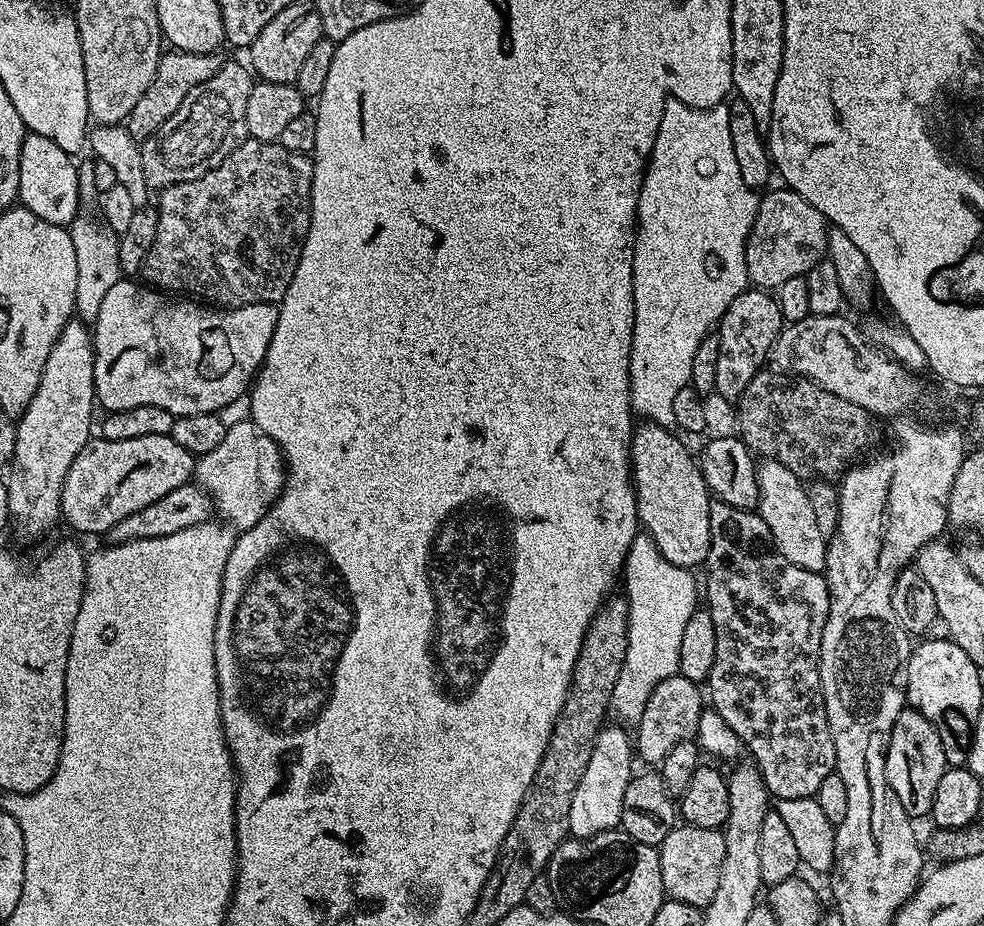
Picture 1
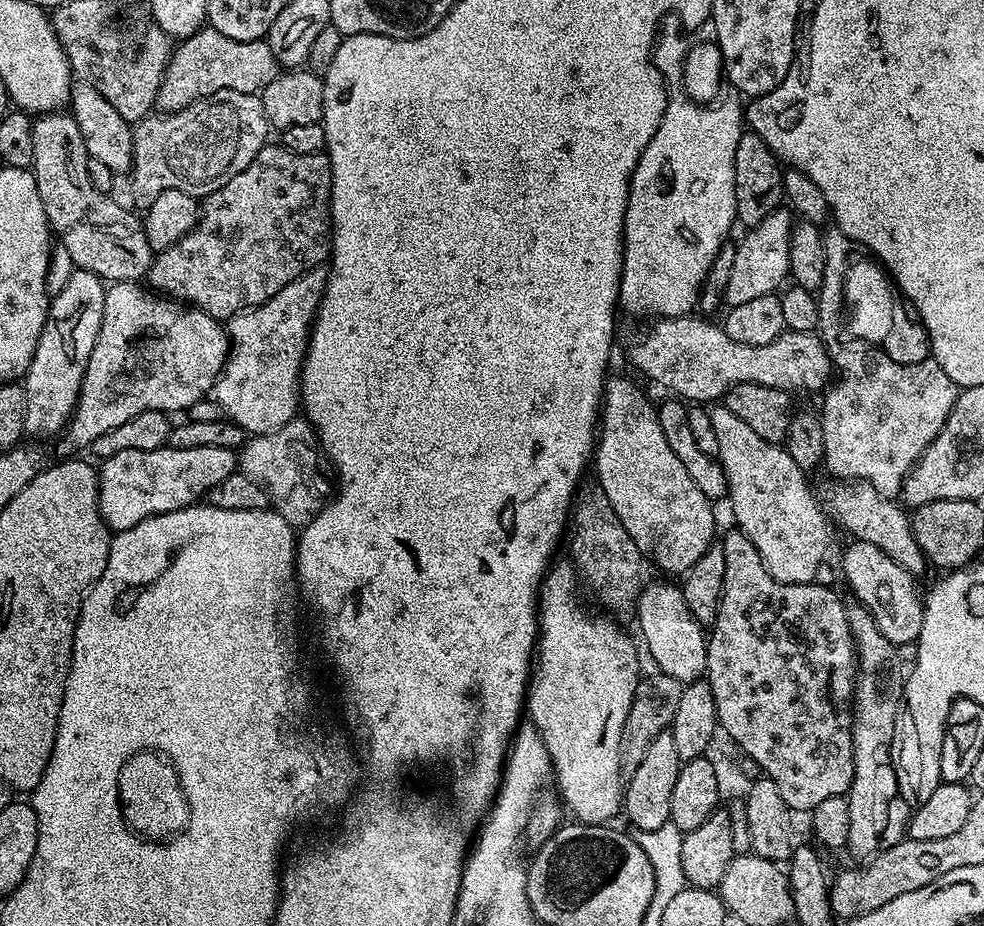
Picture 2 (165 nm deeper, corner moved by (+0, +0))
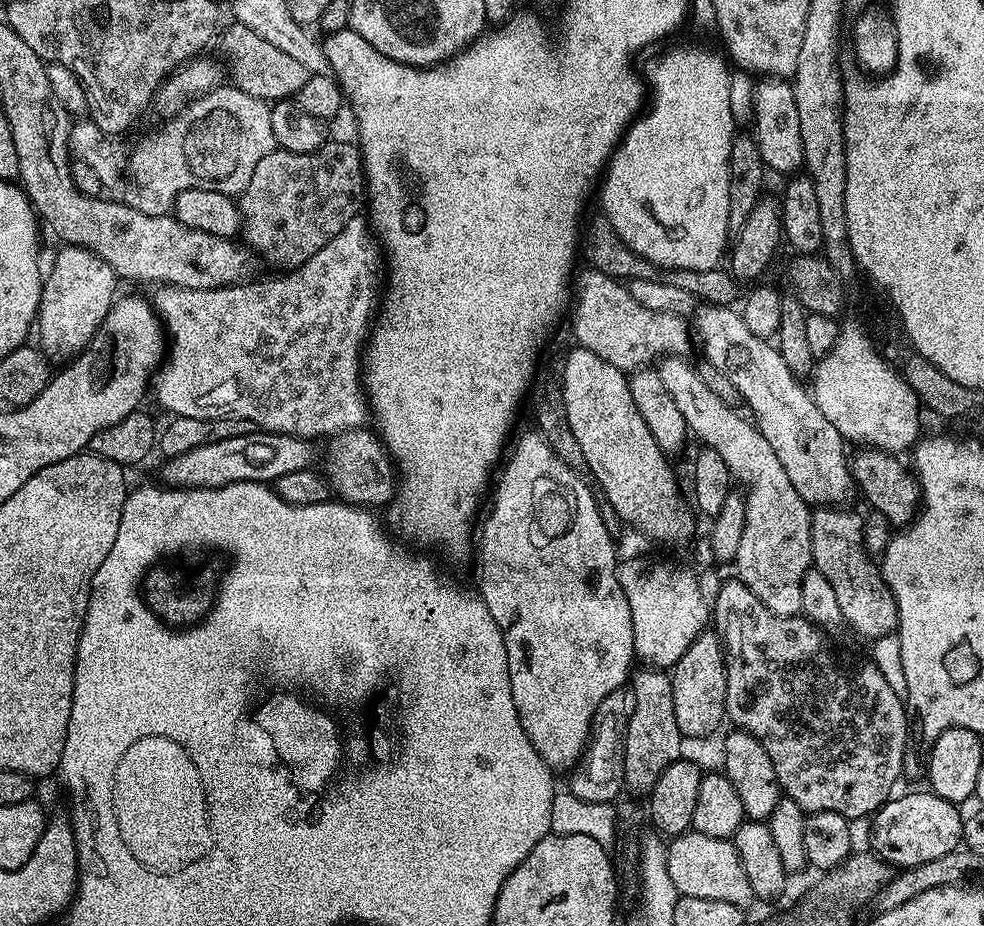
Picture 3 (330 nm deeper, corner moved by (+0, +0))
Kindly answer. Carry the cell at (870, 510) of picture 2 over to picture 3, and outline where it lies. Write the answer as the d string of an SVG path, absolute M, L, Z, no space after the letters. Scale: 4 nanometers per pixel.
M701 305L694 314L694 330L698 335L698 344L704 347L703 359L708 360L734 386L740 394L740 400L748 403L747 411L761 434L770 442L774 454L778 454L778 462L786 466L786 475L789 476L794 490L810 506L844 506L847 500L857 495L856 481L852 478L852 465L849 453L844 453L846 441L842 434L832 423L826 419L826 414L818 410L816 401L812 399L812 393L807 387L804 388L801 381L793 375L790 366L786 366L779 347L775 343L760 340L758 334L753 334L747 329L743 315L729 305Z

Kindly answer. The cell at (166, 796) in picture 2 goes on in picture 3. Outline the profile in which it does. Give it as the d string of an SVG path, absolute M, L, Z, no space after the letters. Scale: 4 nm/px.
M150 735L146 738L140 738L136 742L132 743L127 748L126 753L122 756L122 761L118 764L117 773L114 780L114 814L118 821L119 834L122 836L122 840L127 849L130 850L134 858L137 858L138 862L142 862L146 868L151 872L162 872L176 870L181 865L187 865L187 862L193 860L193 857L200 858L202 854L206 854L210 851L214 841L212 838L212 828L209 822L208 806L205 802L205 794L203 792L203 786L201 784L201 778L199 772L192 760L192 757L187 754L187 751L180 744L170 740L168 737L160 735Z

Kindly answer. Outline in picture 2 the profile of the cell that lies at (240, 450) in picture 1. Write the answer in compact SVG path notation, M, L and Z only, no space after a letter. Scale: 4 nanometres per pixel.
M297 418L270 434L252 436L239 449L238 468L250 478L257 480L268 491L271 507L279 512L286 522L293 526L303 526L309 524L324 509L326 503L324 480L320 477L320 464L316 461L316 452L318 456L318 433L313 428L311 420Z

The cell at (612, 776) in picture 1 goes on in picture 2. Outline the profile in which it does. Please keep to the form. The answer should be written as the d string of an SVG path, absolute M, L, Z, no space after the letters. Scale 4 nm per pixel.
M565 562L557 566L549 567L538 589L538 651L534 656L534 667L530 673L530 683L526 693L526 716L533 726L540 731L544 738L544 751L550 761L551 771L556 772L556 784L560 787L559 799L563 807L573 812L575 819L581 824L607 825L608 820L615 812L622 808L622 773L620 770L620 743L622 742L622 730L626 726L626 714L630 714L632 699L642 679L640 672L640 656L632 645L632 640L623 632L621 625L615 619L607 615L591 616L582 605L576 601L576 584L578 588L578 576L571 563Z

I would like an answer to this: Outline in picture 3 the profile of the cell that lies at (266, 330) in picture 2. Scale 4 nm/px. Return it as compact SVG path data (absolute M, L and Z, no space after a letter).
M357 214L314 258L310 258L299 268L280 274L277 280L260 280L234 284L227 288L174 288L160 286L150 296L150 303L160 318L161 325L170 341L166 359L154 380L156 400L172 412L173 417L202 418L203 420L248 420L257 429L265 432L281 432L287 436L303 436L305 438L331 438L338 432L354 432L369 423L370 409L366 389L362 383L362 353L366 347L370 325L374 320L374 309L382 300L382 248L374 242L374 232L367 219Z

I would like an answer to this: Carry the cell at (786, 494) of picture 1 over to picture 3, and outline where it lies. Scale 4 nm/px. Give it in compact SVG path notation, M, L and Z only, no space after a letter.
M665 356L659 361L658 371L662 383L666 385L666 394L678 402L678 410L682 410L682 418L686 418L689 433L693 437L701 436L707 447L718 450L722 454L722 462L730 470L733 481L744 483L748 496L743 497L746 506L746 530L742 530L742 542L738 546L738 554L734 561L738 578L749 588L774 614L779 616L794 616L802 609L802 582L804 576L813 567L812 551L810 550L810 526L812 512L810 505L794 490L790 478L786 475L786 466L778 462L778 454L770 447L770 442L761 434L759 428L747 415L739 416L733 405L722 402L702 382L702 378L694 367L693 361L683 356Z

